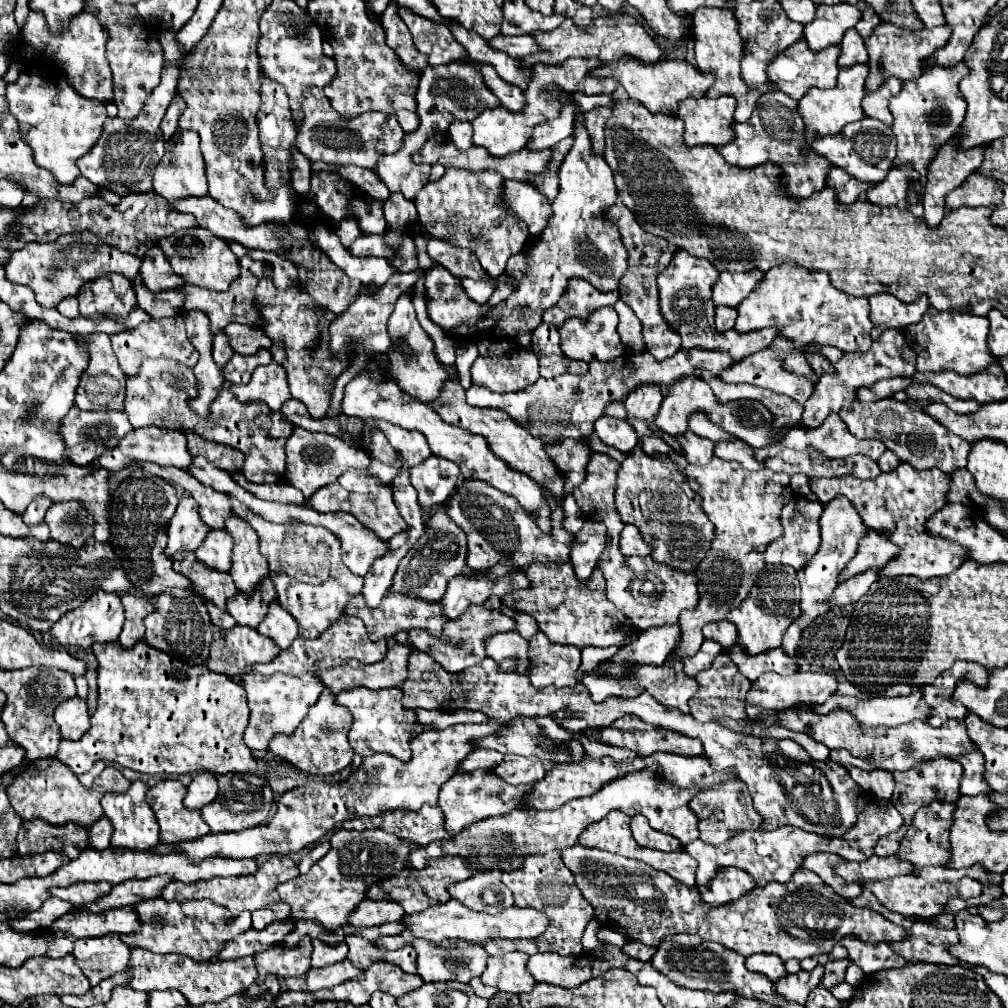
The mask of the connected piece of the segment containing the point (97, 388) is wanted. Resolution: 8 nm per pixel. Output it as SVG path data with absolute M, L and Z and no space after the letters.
M90 333L90 335L76 335L76 337L82 345L88 347L90 363L88 363L86 373L82 373L80 377L74 405L82 411L122 411L124 395L126 395L126 377L118 367L116 355L110 345L110 337L104 333Z

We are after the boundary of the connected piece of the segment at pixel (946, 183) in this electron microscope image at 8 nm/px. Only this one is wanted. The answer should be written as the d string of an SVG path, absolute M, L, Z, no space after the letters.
M952 137L952 141L944 143L940 149L936 149L936 155L934 159L930 161L928 165L928 181L926 181L926 189L924 189L924 221L930 229L936 229L944 217L944 199L946 199L946 193L956 189L958 185L962 185L966 181L966 177L970 173L974 173L982 159L984 159L984 153L982 153L982 147L976 147L976 149L968 149L968 151L954 151L954 145L956 145L956 137Z

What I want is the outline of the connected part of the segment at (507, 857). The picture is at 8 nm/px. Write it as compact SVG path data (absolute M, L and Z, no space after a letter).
M644 769L638 773L618 777L606 783L604 789L600 789L592 797L572 799L558 809L550 811L514 809L512 813L500 817L488 817L460 831L456 837L450 837L448 841L438 841L438 845L444 849L444 855L462 857L470 869L510 873L524 865L526 855L574 847L578 843L580 833L590 823L604 819L612 809L622 809L630 817L634 817L636 813L644 813L652 829L674 835L676 839L680 839L682 845L688 845L698 839L698 821L688 807L696 791L698 789L680 789L674 785L664 785L664 781L658 779L656 769Z

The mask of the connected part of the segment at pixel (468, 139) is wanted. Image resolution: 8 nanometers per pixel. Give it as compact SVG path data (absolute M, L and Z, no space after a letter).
M456 121L456 125L452 125L452 129L448 129L448 135L458 149L470 149L474 145L472 143L472 123Z

